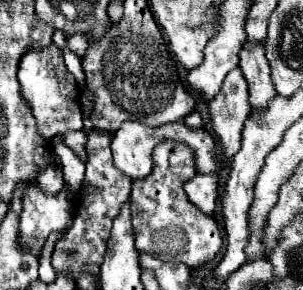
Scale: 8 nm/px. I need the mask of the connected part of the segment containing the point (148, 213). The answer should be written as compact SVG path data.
M163 140L153 148L153 170L149 176L135 180L131 190L131 210L133 210L133 228L135 228L135 246L139 252L149 256L181 262L189 268L199 268L213 260L223 246L223 238L217 222L197 210L183 190L183 184L197 176L195 154L189 146Z

